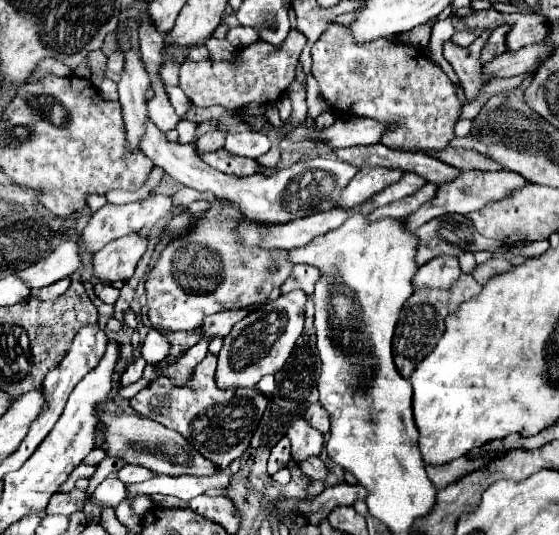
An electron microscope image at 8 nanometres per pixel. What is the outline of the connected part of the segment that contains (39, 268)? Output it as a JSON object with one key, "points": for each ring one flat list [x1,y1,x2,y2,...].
{"points":[[63,240,47,258,17,272,31,288,49,286,61,278,71,276,81,264,81,246,73,240]]}

